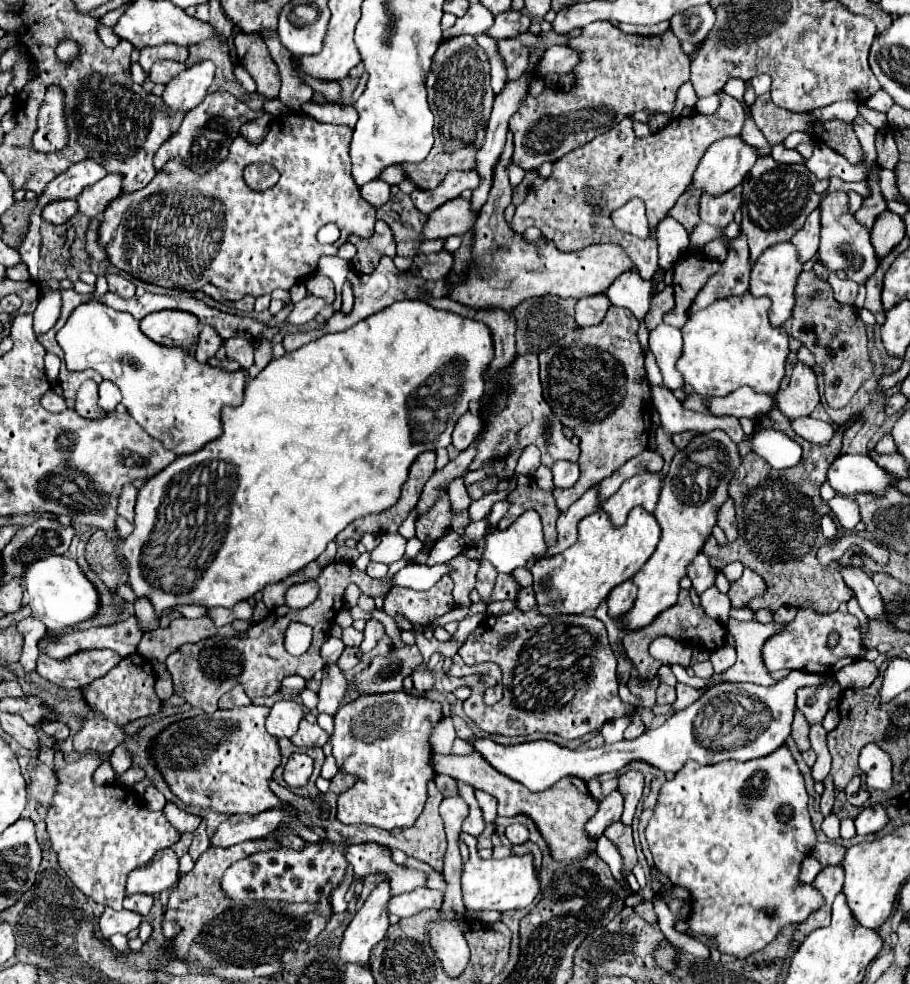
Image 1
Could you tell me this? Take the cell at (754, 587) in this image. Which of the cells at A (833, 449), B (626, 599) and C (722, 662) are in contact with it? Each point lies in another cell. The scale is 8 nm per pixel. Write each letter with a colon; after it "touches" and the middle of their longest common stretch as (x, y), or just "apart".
A: touches (764, 582)
B: apart
C: apart

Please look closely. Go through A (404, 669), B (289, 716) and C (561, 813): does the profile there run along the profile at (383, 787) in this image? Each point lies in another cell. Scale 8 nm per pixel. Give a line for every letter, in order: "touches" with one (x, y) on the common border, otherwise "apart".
A: touches (378, 692)
B: apart
C: touches (433, 765)

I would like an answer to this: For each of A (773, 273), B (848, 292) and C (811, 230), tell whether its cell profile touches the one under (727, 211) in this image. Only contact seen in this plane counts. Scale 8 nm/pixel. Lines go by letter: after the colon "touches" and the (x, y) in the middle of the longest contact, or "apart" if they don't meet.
A: apart
B: apart
C: apart

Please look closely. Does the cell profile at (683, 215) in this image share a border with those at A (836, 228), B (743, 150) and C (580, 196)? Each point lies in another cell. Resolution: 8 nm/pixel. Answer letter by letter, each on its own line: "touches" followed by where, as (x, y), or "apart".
A: apart
B: touches (697, 188)
C: touches (677, 199)

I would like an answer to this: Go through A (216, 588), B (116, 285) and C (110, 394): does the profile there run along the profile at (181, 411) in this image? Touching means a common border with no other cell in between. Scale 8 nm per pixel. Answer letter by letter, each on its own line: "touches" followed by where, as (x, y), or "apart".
A: touches (222, 422)
B: touches (107, 283)
C: touches (117, 387)

